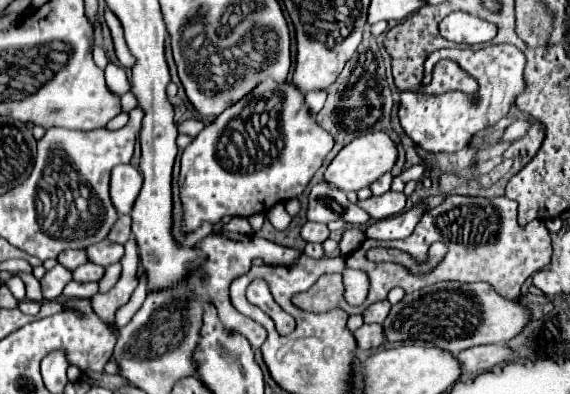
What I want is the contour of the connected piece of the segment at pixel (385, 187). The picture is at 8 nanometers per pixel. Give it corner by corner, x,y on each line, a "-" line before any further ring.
388,172
388,174
384,174
380,180
376,180
372,186
370,186
370,190
372,190
372,194
376,194
376,196
380,196
380,194
384,194
384,192
388,192
390,190
390,184
392,184
392,172

